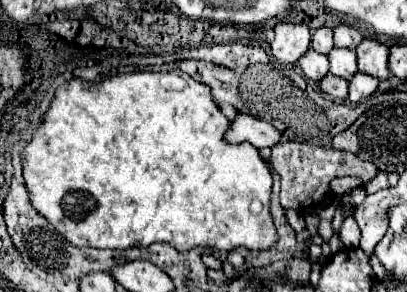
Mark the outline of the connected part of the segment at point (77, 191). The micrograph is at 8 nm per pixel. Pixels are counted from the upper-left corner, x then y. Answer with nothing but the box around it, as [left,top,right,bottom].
[21,70,277,252]

